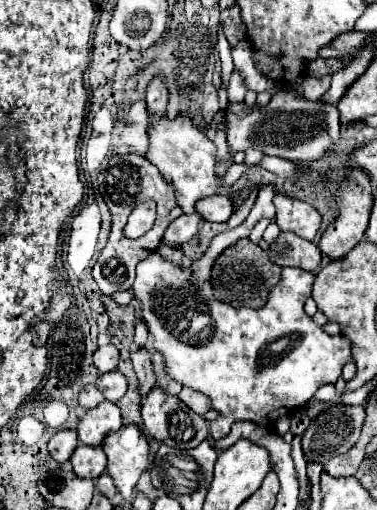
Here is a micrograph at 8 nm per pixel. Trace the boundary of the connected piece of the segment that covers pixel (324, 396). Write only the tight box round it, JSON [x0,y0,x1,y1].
[315,384,337,403]

